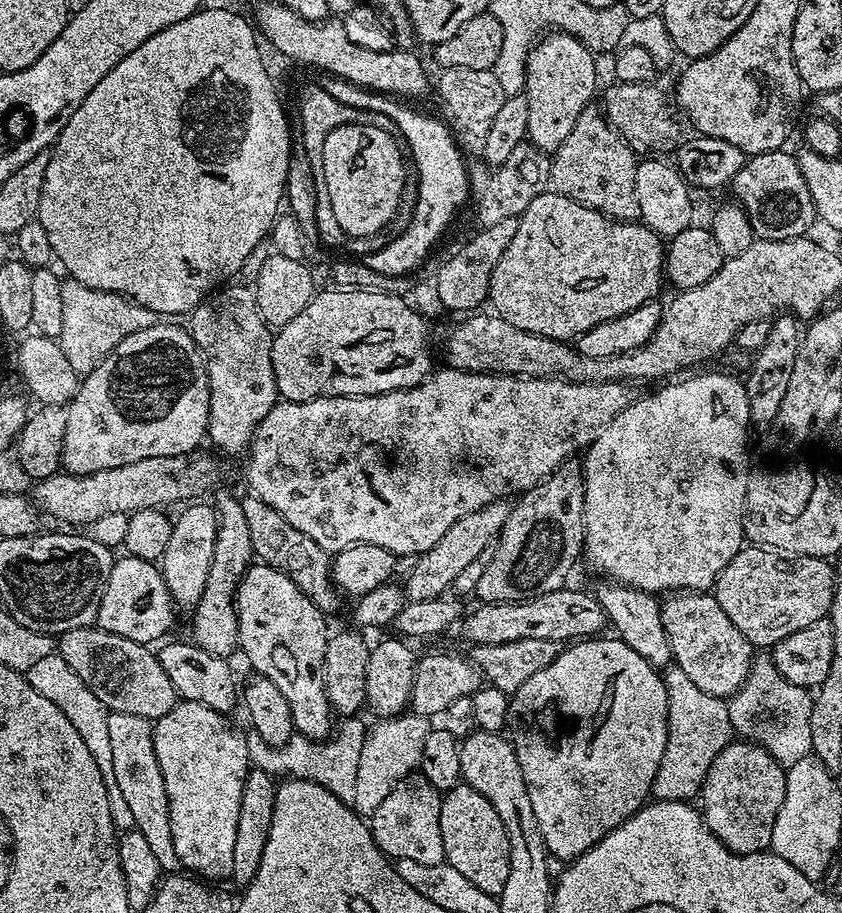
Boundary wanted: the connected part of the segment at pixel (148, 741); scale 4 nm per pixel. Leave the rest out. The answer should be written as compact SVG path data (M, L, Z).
M111 713L108 718L110 726L110 747L114 757L114 778L122 789L122 798L128 807L127 815L132 816L135 831L146 838L154 858L158 858L161 869L168 874L181 871L178 850L174 850L174 834L170 830L170 806L166 794L166 782L154 754L153 721L138 718L134 714Z

